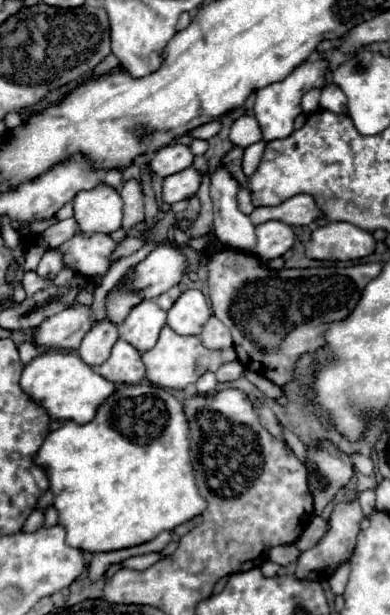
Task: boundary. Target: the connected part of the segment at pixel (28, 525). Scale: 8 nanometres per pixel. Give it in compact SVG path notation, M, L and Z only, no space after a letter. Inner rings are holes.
M35 509L35 511L27 517L27 521L25 521L25 531L35 531L37 527L43 525L43 521L45 521L45 511Z

